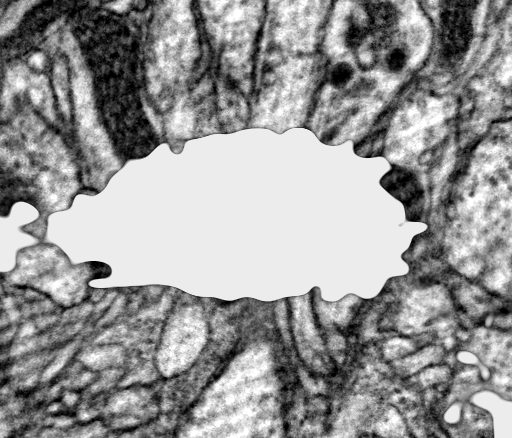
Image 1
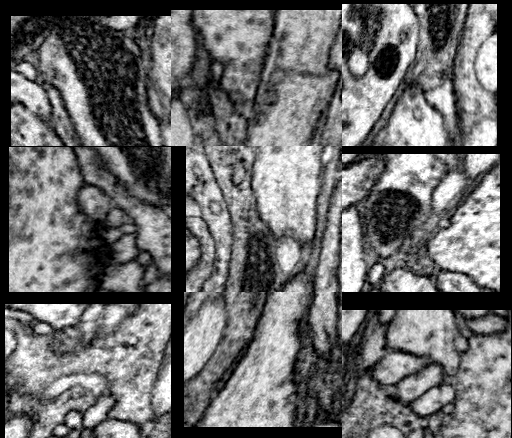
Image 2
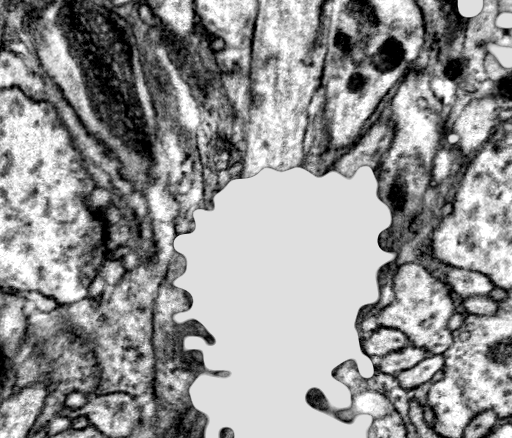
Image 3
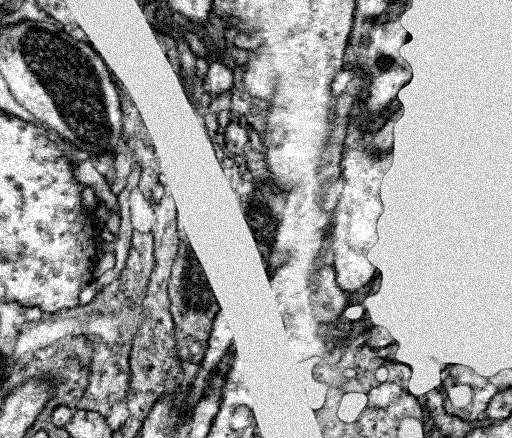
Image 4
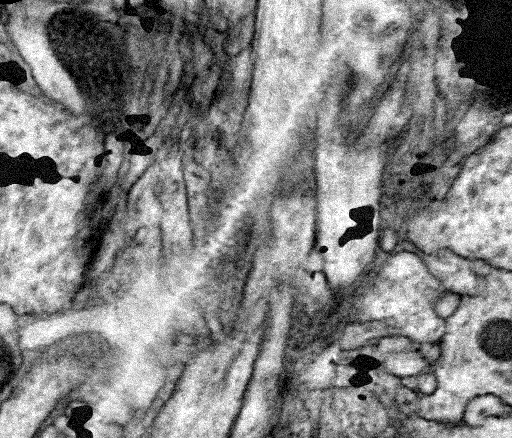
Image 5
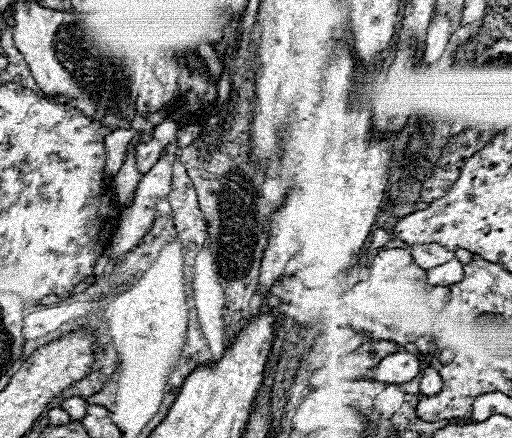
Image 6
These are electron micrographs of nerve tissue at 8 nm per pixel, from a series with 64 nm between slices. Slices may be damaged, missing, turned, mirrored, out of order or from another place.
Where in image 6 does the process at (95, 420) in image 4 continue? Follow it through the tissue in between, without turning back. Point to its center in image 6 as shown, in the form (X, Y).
(98, 426)

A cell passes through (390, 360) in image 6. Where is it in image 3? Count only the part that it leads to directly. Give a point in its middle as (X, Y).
(409, 379)

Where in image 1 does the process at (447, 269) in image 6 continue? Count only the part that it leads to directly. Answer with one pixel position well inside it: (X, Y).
(508, 321)

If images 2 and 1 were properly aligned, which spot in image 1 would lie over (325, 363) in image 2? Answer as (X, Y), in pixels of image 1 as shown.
(310, 367)

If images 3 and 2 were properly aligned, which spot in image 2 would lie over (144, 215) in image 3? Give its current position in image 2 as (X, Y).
(157, 214)

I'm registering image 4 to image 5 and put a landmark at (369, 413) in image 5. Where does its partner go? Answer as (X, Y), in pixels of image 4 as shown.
(392, 416)

